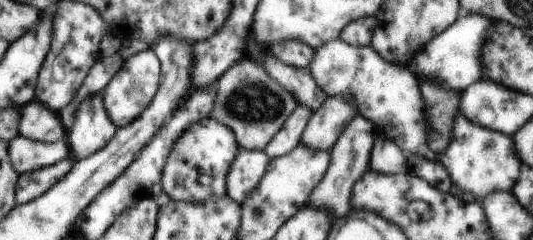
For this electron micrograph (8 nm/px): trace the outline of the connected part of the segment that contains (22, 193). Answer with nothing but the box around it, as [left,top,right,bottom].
[16,157,74,204]

